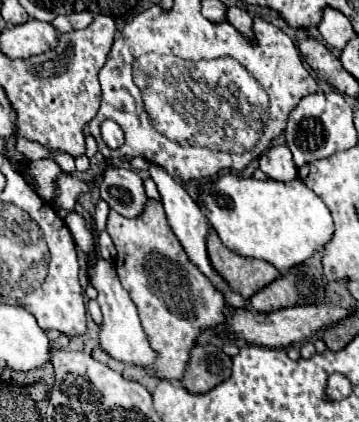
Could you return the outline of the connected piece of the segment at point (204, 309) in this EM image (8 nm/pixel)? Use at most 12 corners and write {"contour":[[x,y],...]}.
{"contour":[[160,201],[110,211],[116,273],[156,353],[92,357],[130,381],[180,381],[224,297],[188,259]]}

